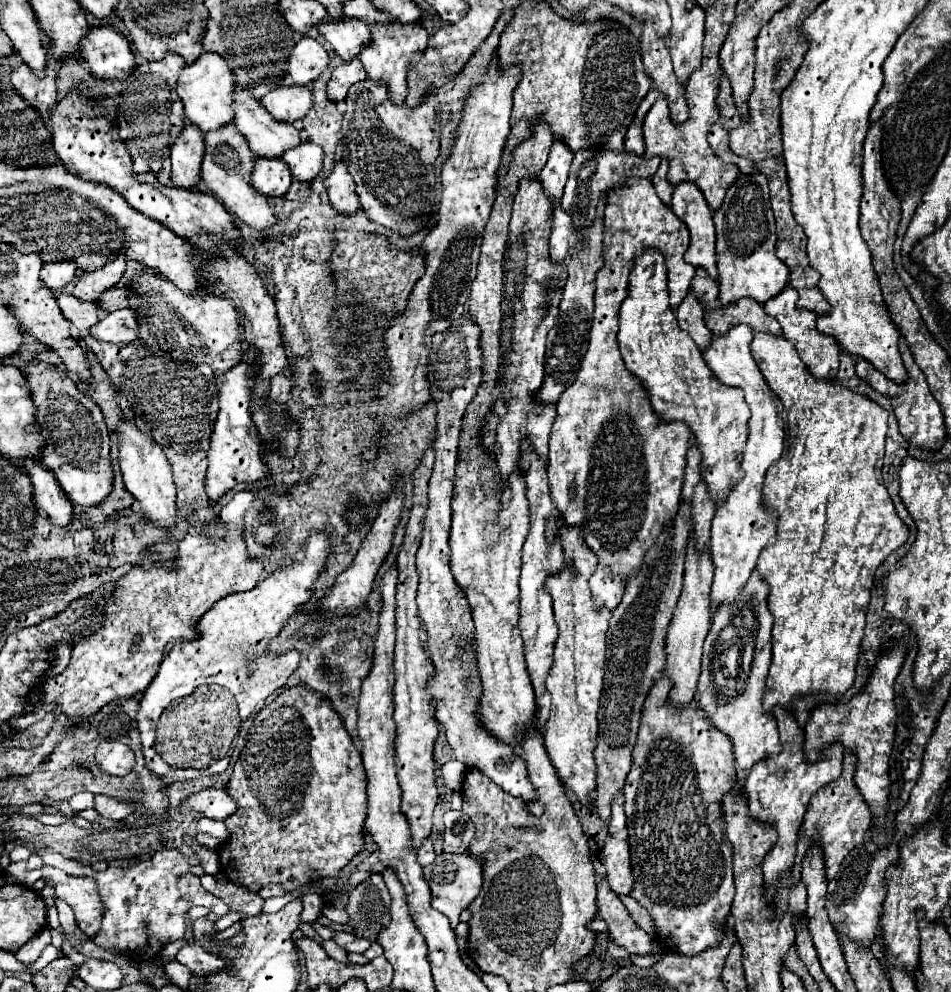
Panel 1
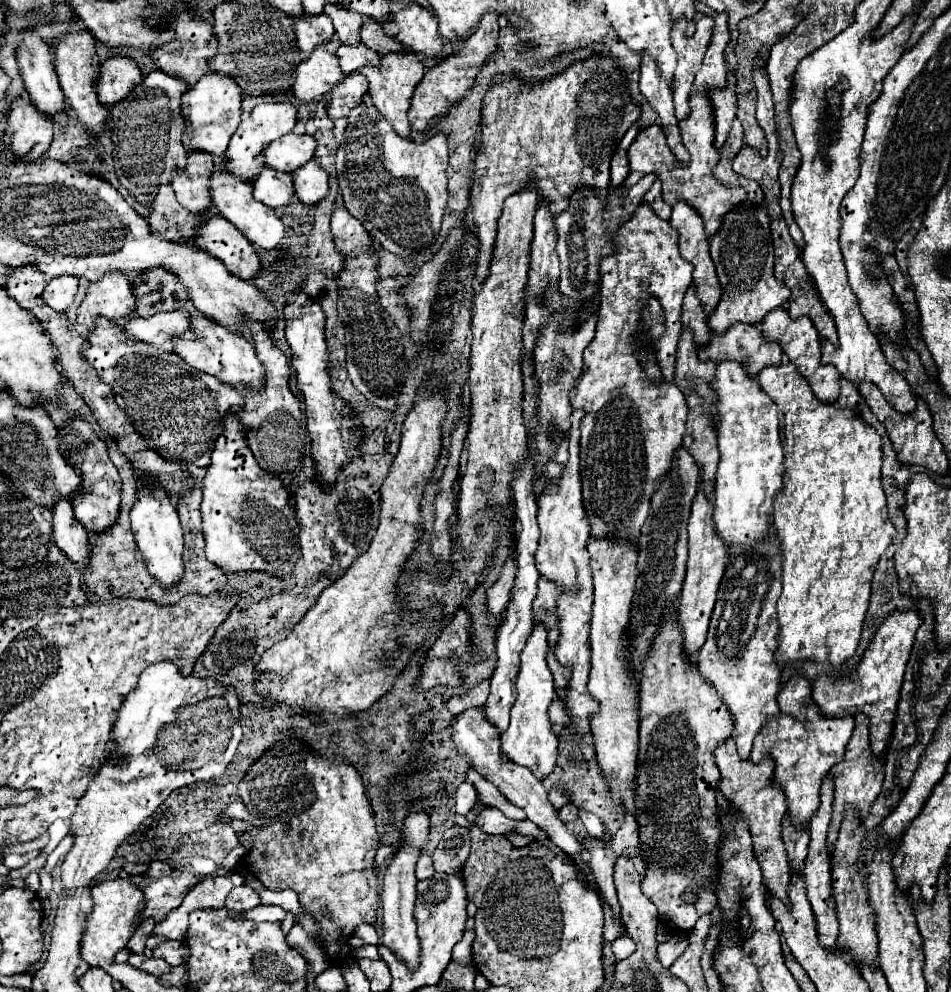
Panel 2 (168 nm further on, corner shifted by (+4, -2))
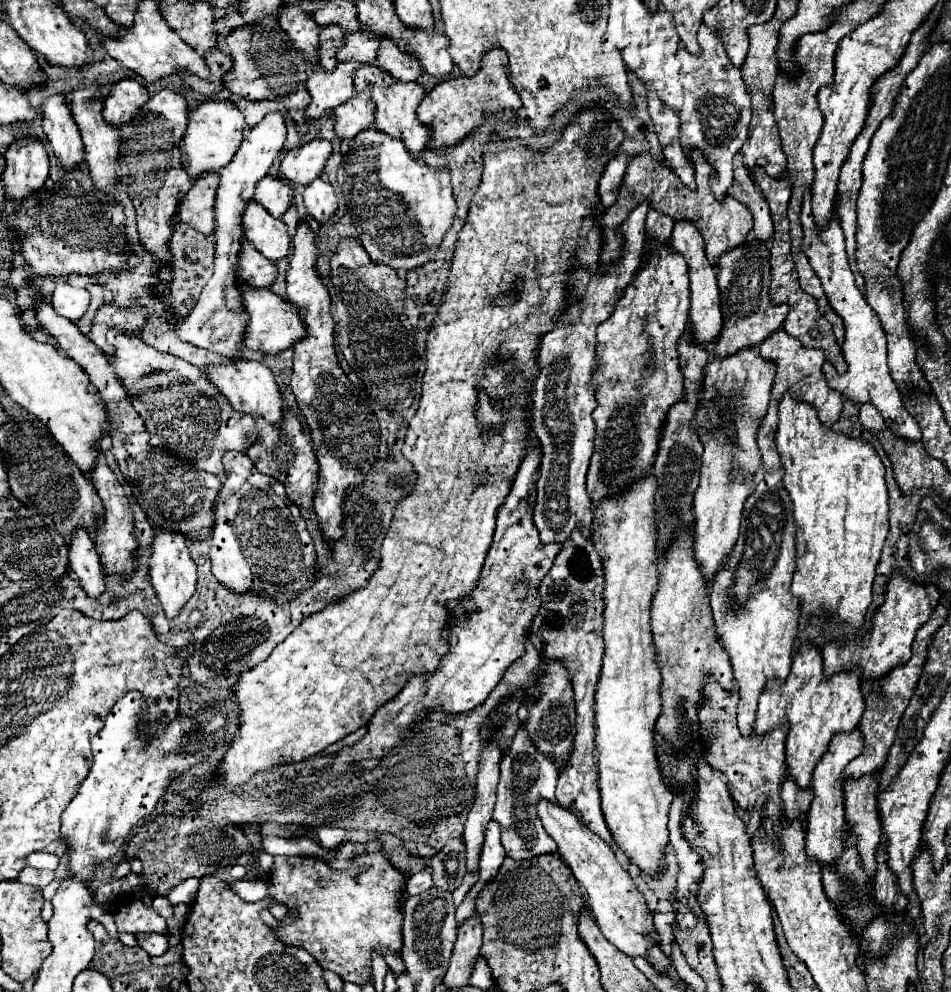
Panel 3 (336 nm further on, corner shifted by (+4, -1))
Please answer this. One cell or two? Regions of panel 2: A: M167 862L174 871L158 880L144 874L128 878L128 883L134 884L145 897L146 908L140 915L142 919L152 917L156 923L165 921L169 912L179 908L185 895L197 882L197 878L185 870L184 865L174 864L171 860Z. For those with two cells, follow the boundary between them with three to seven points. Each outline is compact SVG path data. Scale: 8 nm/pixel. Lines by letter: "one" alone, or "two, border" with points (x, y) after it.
A: one

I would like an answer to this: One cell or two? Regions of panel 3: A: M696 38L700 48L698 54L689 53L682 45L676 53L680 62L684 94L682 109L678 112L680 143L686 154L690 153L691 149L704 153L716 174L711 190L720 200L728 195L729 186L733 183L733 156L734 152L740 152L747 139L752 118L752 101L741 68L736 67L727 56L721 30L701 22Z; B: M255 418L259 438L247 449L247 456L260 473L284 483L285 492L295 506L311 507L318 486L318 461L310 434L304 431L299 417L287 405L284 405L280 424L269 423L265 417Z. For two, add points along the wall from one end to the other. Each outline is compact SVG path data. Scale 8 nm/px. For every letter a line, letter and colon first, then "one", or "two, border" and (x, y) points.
A: one
B: one

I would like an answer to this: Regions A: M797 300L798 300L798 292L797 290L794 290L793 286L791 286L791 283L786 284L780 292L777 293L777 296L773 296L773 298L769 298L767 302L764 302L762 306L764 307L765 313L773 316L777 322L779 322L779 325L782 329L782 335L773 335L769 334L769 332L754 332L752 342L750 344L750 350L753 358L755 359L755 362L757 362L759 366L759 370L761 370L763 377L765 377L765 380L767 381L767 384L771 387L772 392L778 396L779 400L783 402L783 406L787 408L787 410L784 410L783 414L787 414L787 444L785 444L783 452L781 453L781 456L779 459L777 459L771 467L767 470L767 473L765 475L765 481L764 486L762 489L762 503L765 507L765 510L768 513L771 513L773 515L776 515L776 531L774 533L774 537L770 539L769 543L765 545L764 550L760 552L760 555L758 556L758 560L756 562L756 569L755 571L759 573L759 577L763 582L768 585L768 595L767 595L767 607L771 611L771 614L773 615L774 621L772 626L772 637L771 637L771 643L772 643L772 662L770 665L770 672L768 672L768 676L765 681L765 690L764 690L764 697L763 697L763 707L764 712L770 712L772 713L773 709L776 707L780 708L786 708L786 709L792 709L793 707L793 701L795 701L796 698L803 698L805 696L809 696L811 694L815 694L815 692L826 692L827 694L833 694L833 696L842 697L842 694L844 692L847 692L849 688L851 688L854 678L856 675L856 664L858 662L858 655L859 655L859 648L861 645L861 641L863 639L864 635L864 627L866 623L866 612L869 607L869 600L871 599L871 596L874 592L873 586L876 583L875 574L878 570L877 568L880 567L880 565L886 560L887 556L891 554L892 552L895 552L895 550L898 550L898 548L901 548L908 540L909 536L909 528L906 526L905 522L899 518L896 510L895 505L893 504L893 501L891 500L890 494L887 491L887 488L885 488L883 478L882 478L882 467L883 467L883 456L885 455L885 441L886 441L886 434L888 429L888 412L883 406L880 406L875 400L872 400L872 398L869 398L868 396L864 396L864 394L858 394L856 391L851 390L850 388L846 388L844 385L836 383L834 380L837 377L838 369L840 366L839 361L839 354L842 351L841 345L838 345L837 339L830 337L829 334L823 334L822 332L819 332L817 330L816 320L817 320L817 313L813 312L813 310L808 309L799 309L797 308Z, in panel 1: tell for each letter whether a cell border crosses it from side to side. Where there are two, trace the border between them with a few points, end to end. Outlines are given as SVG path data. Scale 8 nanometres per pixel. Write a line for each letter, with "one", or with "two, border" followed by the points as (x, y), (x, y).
A: two, border (782, 334), (796, 349), (798, 356), (811, 374), (818, 378), (833, 380)

